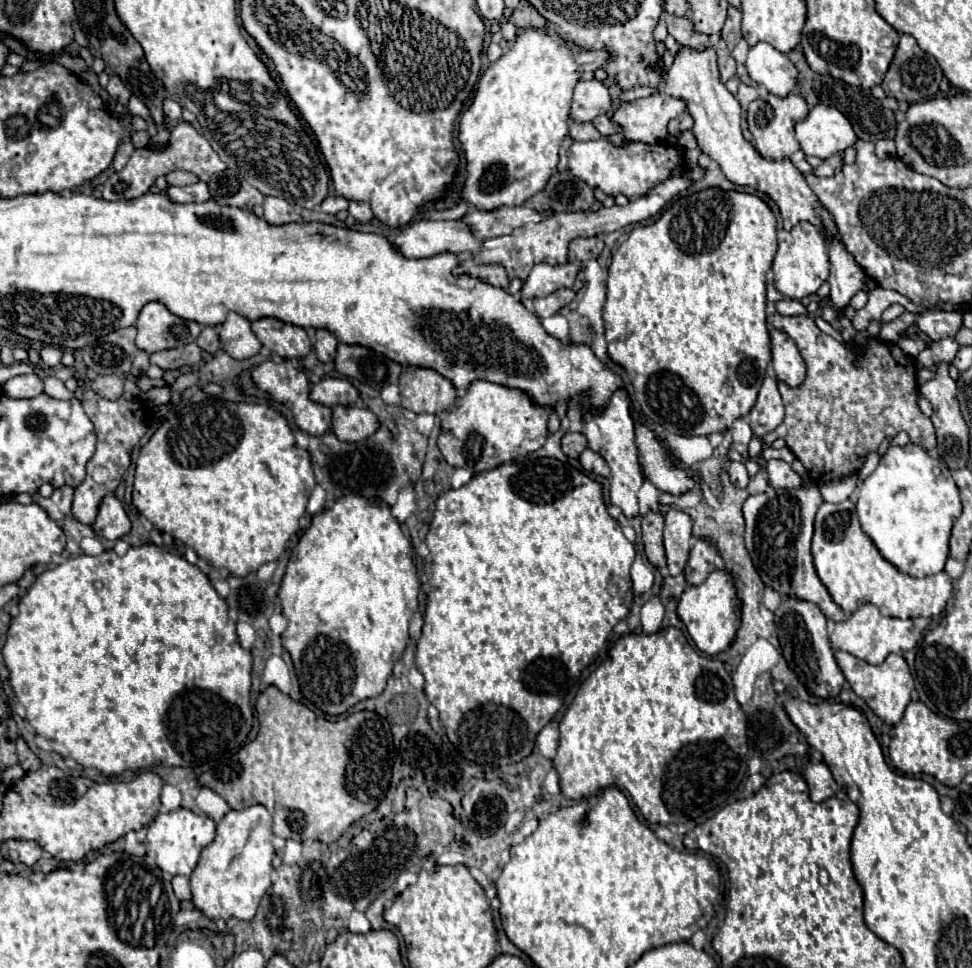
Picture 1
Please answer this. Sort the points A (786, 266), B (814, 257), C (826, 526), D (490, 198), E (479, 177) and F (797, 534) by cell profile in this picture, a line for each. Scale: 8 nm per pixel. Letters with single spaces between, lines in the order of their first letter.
A B
C
D E
F

